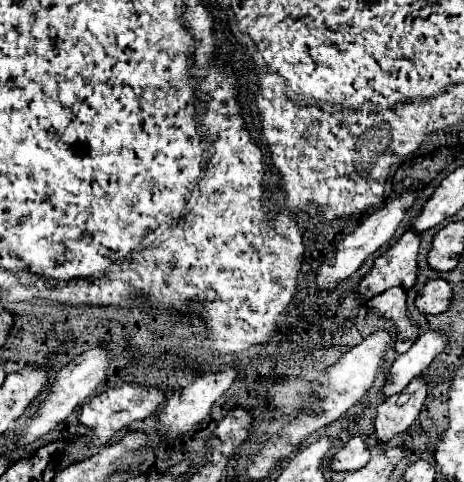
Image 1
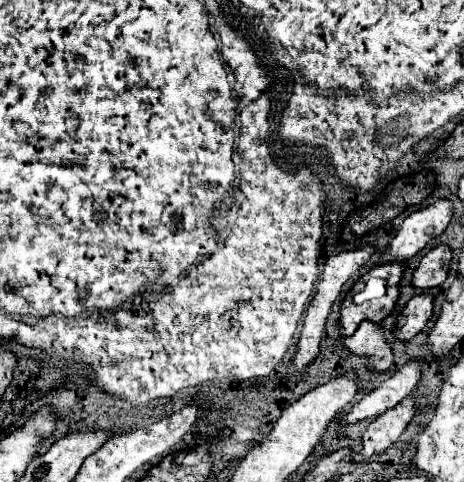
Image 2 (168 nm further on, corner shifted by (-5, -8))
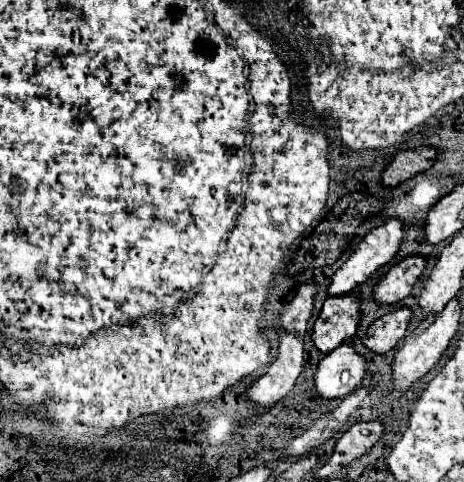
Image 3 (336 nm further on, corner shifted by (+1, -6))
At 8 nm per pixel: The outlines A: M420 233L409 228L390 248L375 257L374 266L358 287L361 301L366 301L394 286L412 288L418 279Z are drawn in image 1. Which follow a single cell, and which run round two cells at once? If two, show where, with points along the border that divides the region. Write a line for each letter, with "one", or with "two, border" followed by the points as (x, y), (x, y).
A: one

